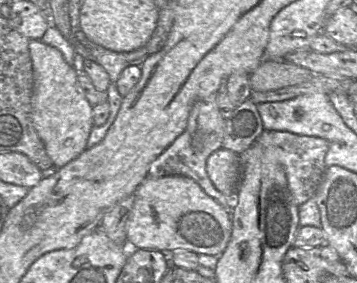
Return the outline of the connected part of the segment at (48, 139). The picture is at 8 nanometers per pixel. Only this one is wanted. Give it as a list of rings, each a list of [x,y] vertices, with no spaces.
[[[41,40],[29,41],[29,52],[33,68],[33,94],[31,97],[32,122],[43,141],[45,150],[51,158],[53,165],[61,168],[77,158],[85,149],[88,137],[93,125],[93,106],[85,98],[80,90],[77,80],[77,72],[69,65],[62,53],[55,47],[43,43]]]

